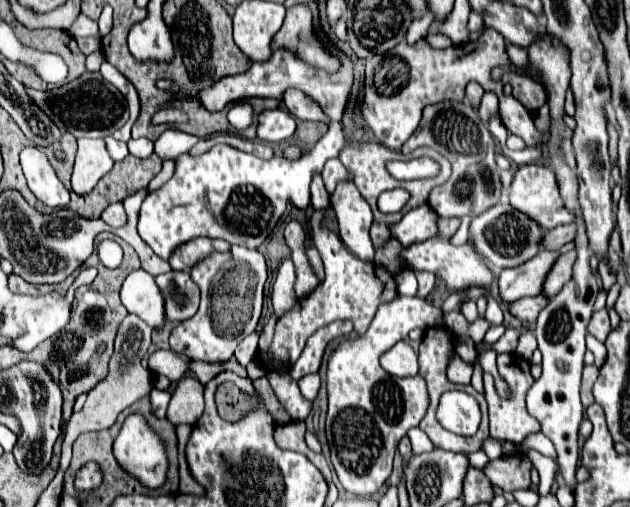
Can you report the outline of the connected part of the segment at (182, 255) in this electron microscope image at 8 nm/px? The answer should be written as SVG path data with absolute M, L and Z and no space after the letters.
M195 238L189 244L177 248L169 260L173 270L185 272L191 270L195 264L211 256L213 252L231 252L231 244L225 240L211 240L211 238Z

